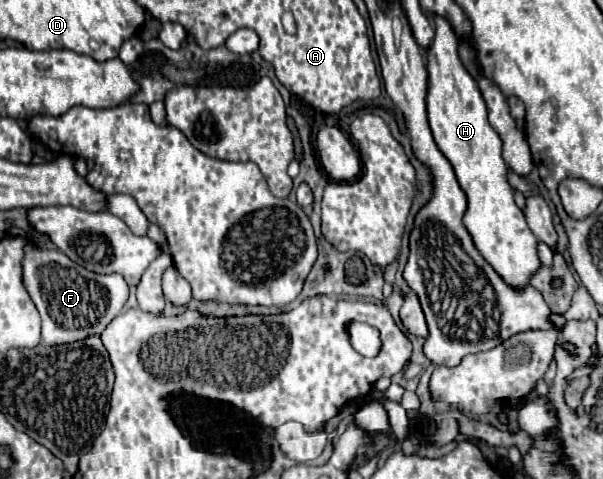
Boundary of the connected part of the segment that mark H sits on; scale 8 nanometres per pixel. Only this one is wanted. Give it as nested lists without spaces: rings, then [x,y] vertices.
[[[440,16],[434,18],[436,36],[426,52],[428,68],[428,120],[440,152],[452,164],[458,184],[468,198],[464,226],[470,232],[474,246],[486,262],[502,276],[502,280],[522,290],[530,278],[542,268],[538,258],[538,240],[532,236],[524,212],[514,202],[514,192],[508,184],[508,168],[502,158],[502,144],[496,130],[488,124],[486,104],[476,88],[476,80],[468,76],[456,52],[456,34]]]

